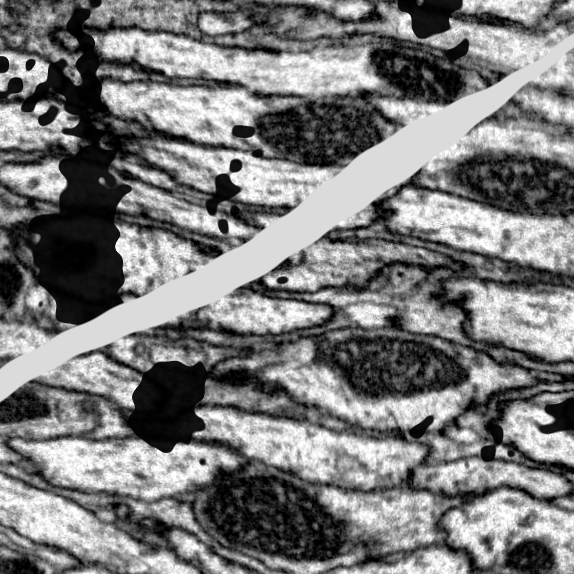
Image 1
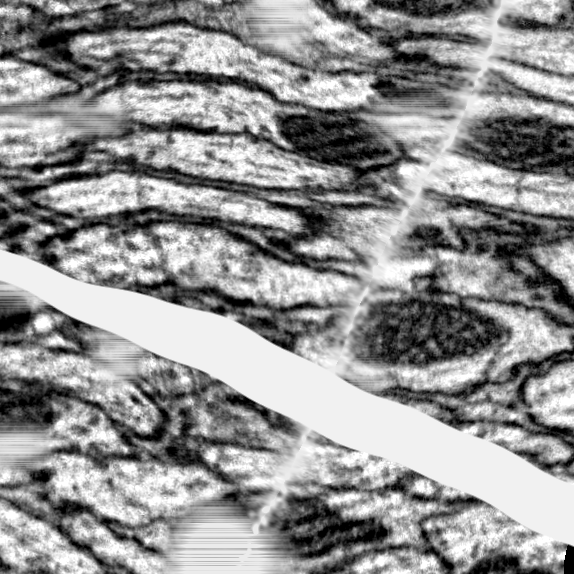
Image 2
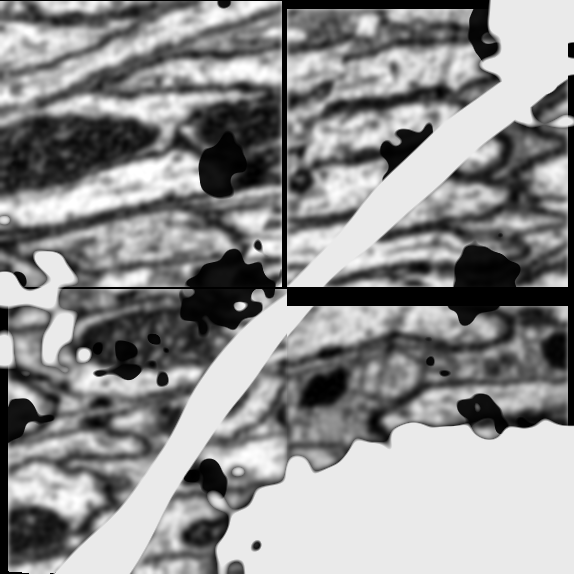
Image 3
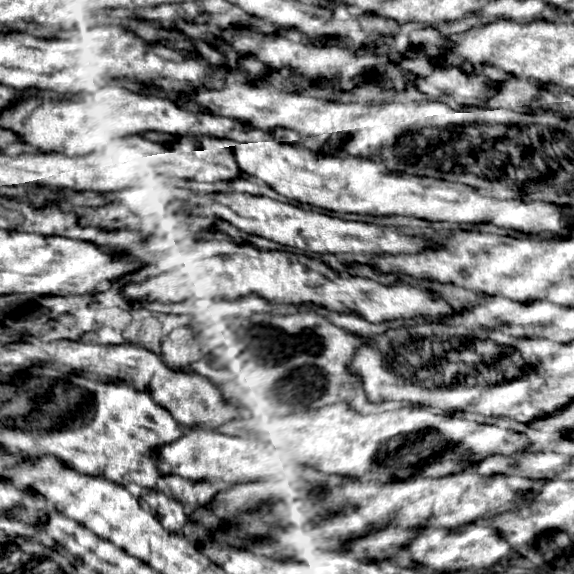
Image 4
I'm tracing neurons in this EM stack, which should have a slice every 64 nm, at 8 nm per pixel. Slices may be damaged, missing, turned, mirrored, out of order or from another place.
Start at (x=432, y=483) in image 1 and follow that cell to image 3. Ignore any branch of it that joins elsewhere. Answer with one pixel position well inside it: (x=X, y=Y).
(x=89, y=442)

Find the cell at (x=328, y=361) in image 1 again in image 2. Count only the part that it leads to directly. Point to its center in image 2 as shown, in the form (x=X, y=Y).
(x=429, y=343)

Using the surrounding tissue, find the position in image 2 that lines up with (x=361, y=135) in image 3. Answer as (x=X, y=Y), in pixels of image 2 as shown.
(x=205, y=108)

